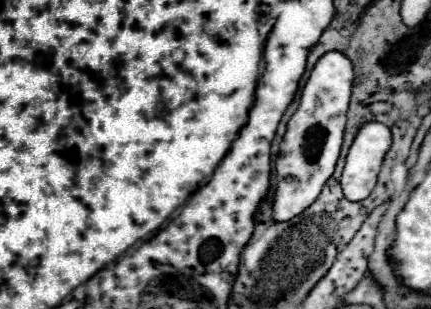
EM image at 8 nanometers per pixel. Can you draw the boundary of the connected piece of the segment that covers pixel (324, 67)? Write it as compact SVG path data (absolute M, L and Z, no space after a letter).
M341 51L325 53L311 71L307 85L303 87L299 109L287 123L287 133L281 143L281 153L275 163L277 191L273 203L273 219L289 221L291 217L305 211L321 193L325 181L333 175L339 159L345 113L353 91L353 63Z

